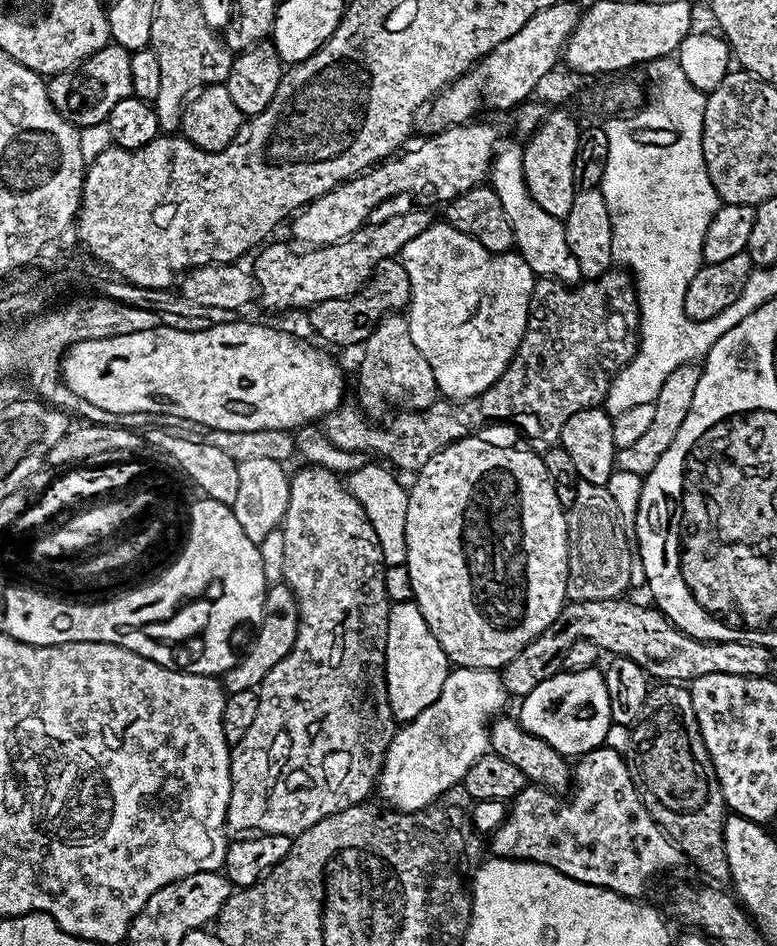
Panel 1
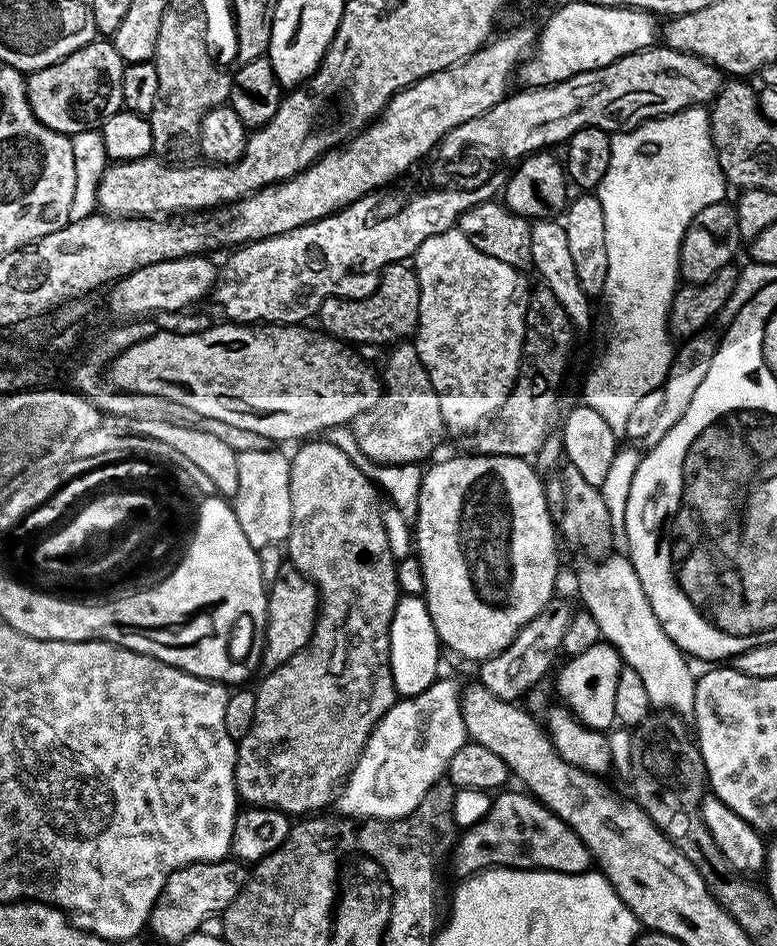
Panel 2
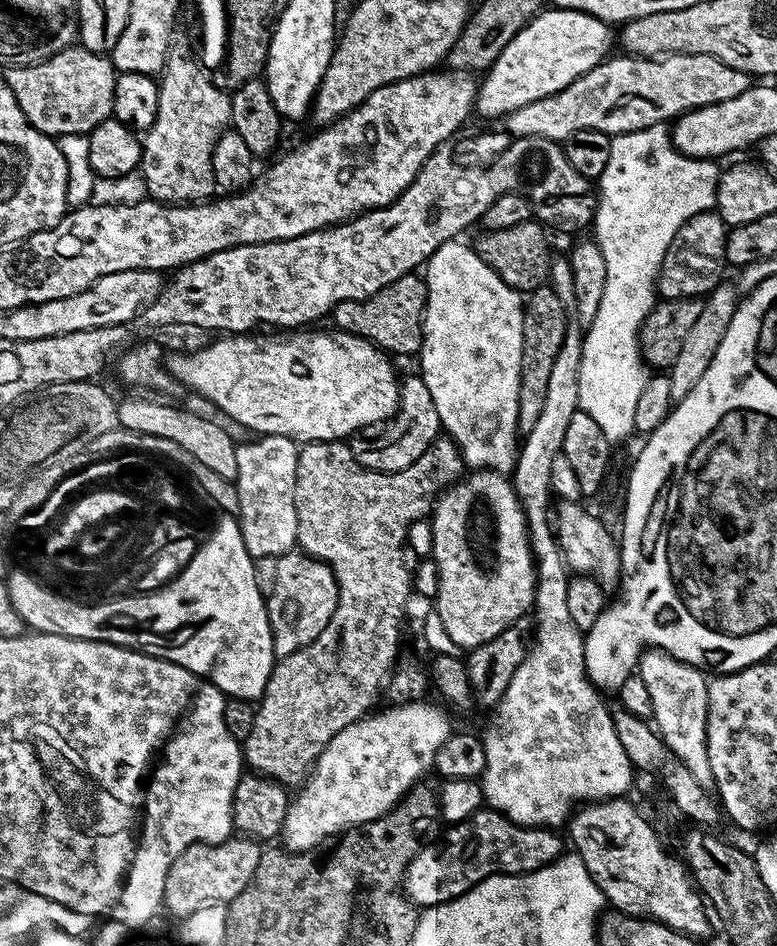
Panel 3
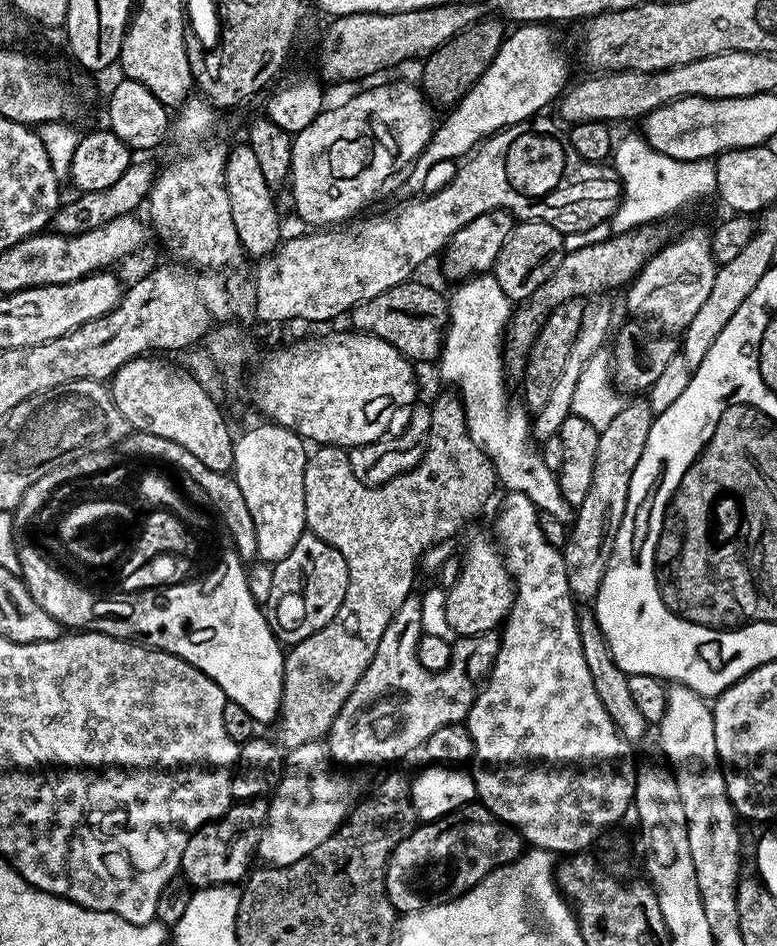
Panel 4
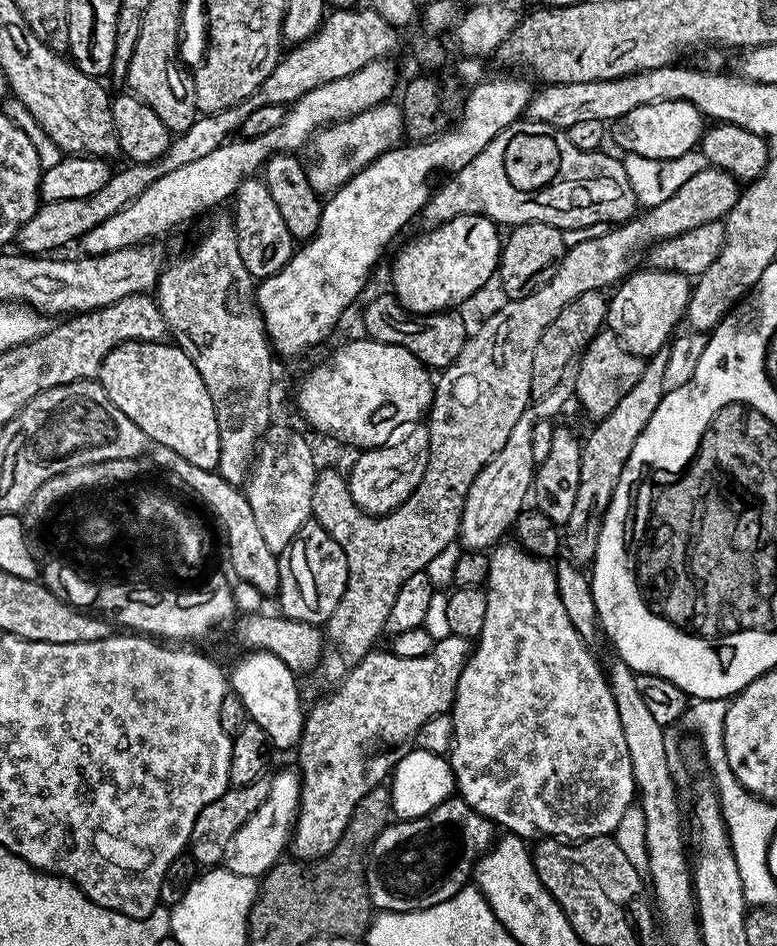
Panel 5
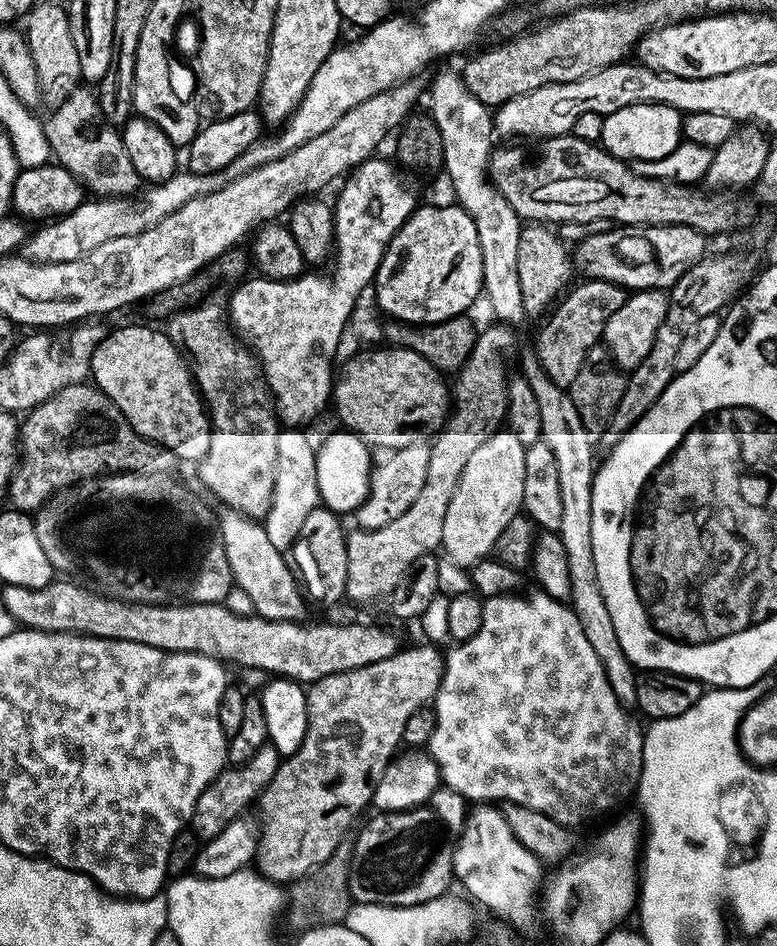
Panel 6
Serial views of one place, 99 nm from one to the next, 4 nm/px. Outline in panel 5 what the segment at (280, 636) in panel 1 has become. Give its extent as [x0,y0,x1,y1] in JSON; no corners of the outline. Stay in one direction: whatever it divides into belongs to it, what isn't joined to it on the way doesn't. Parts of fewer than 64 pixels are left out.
[279,518,348,625]

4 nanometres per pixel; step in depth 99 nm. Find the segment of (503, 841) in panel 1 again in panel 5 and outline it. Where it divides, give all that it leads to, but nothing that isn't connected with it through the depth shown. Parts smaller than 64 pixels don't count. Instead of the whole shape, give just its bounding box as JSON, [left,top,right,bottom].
[364,798,492,912]

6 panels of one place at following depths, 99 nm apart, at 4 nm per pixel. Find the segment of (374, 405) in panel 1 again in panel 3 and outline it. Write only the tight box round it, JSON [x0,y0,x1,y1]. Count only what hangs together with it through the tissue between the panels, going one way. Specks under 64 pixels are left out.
[356,374,441,471]

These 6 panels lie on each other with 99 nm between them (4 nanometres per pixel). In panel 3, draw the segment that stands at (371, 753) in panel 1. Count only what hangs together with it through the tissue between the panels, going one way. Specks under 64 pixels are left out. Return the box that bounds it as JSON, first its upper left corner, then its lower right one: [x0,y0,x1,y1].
[242,436,466,786]

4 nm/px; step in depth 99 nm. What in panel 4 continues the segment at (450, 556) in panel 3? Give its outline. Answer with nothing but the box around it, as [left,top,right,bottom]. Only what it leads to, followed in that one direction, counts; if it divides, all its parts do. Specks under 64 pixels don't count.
[446,539,514,637]

